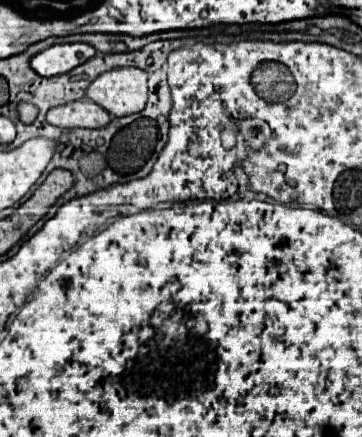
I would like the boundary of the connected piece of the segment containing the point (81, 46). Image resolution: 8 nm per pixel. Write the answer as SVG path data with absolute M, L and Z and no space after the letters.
M65 43L53 45L31 59L31 67L41 77L55 77L69 73L77 65L89 61L95 55L95 49L87 43Z

